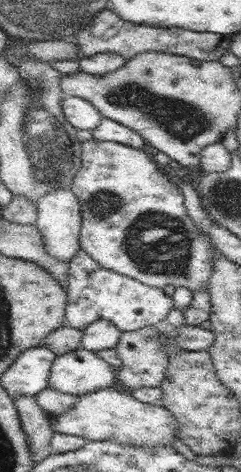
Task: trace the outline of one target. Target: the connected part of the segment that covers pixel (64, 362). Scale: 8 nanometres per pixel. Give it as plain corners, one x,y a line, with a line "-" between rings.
83,346
69,354
58,355
51,384
67,394
91,394
98,388
113,386
118,371
97,352

